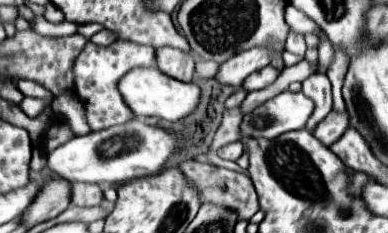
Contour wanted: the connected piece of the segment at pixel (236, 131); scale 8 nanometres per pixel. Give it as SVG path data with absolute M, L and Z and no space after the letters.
M238 108L226 110L224 118L222 118L222 124L216 130L216 136L214 136L212 144L210 144L210 150L216 152L222 144L228 144L232 140L242 140L242 136L240 136L240 122L242 122L242 118L240 118L240 110Z

